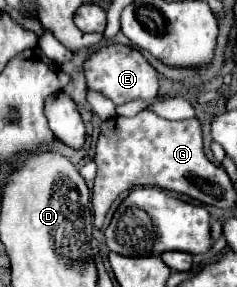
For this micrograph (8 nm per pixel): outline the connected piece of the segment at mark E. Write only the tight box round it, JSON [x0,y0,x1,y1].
[83,44,159,104]

